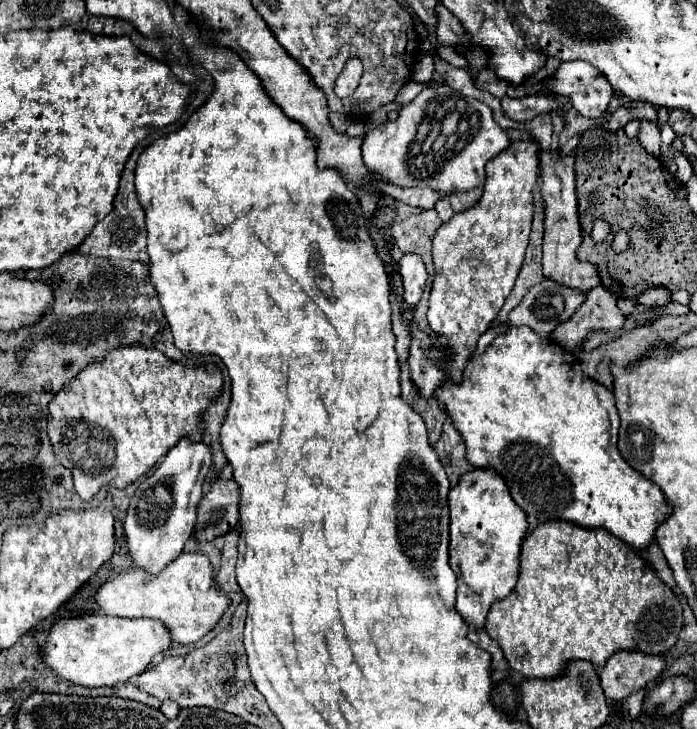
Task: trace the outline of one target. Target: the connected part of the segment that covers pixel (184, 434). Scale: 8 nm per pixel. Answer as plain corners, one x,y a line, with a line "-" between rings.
139,344
123,346
111,350
101,364
91,364
81,370
67,388
55,396
49,404
47,434
61,464
73,472
75,490
81,500
91,500
105,486
127,488
133,484
139,476
159,464
181,438
199,442
203,438
203,430
199,428
201,416
221,392
223,374
217,366
215,370
191,370
165,358
163,352
155,348
143,348

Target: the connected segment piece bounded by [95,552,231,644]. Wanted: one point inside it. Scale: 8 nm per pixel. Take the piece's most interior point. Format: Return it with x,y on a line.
185,597

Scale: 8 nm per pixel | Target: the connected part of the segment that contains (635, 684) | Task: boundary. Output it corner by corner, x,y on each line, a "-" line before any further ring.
615,652
603,668
599,668
599,682
607,700
619,702
633,692
639,692
647,682
655,680
665,668
665,660
659,656
647,656
641,652

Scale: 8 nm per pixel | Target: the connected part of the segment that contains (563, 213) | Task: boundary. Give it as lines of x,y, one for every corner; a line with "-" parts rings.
549,112
533,118
531,122
521,124
523,128
533,132
533,140
541,150
541,166
543,166
543,182
541,194
547,202
545,208
545,238
543,238
543,276
557,284
565,284
567,288
575,288
587,294
591,288
599,286
601,280
597,276
595,266
587,262
579,262
575,252
581,244
581,226
577,214
577,196
575,196
575,172
573,172
573,156
559,156
557,138
563,130
565,122
557,112

